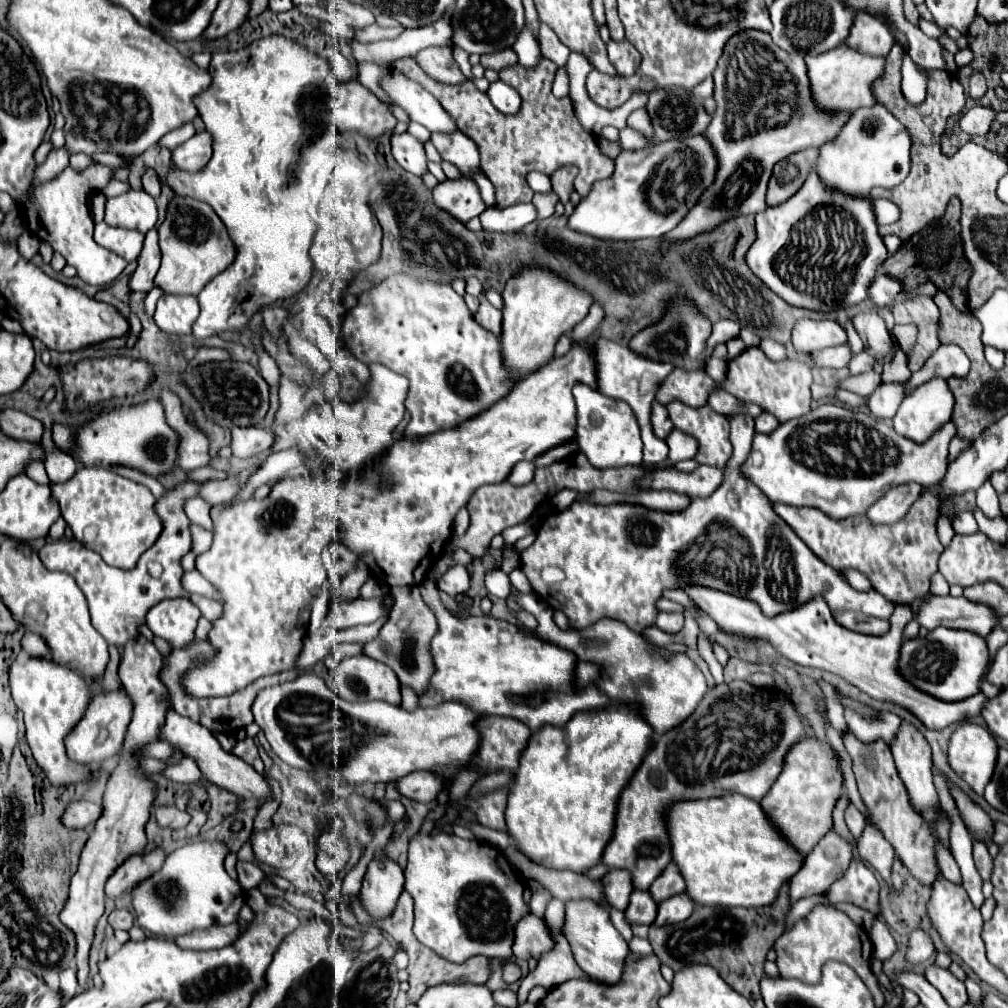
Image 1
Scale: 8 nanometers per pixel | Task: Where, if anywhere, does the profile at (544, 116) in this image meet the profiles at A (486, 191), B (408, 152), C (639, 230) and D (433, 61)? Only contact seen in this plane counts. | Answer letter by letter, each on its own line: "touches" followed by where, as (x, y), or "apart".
A: touches (493, 187)
B: apart
C: touches (601, 179)
D: touches (434, 79)

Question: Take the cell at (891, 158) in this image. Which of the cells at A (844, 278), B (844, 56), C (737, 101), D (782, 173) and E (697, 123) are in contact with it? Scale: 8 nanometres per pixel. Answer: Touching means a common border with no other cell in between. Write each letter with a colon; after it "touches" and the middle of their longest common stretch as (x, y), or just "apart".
A: touches (834, 187)
B: touches (864, 106)
C: touches (838, 133)
D: touches (816, 159)
E: apart

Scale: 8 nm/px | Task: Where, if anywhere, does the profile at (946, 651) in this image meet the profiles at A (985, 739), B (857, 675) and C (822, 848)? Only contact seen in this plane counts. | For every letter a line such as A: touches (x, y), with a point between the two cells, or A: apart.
A: apart
B: touches (926, 691)
C: apart

